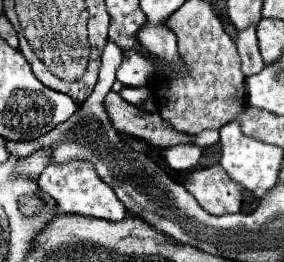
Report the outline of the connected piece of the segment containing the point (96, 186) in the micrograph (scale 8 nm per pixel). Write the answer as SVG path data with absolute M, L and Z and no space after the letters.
M86 164L46 166L38 178L38 186L42 192L46 192L50 198L54 198L54 202L66 214L94 216L94 218L102 218L102 220L110 220L110 222L120 222L128 214L126 206L118 200L114 190L108 184L104 184L100 178L92 176L92 166L86 166Z

